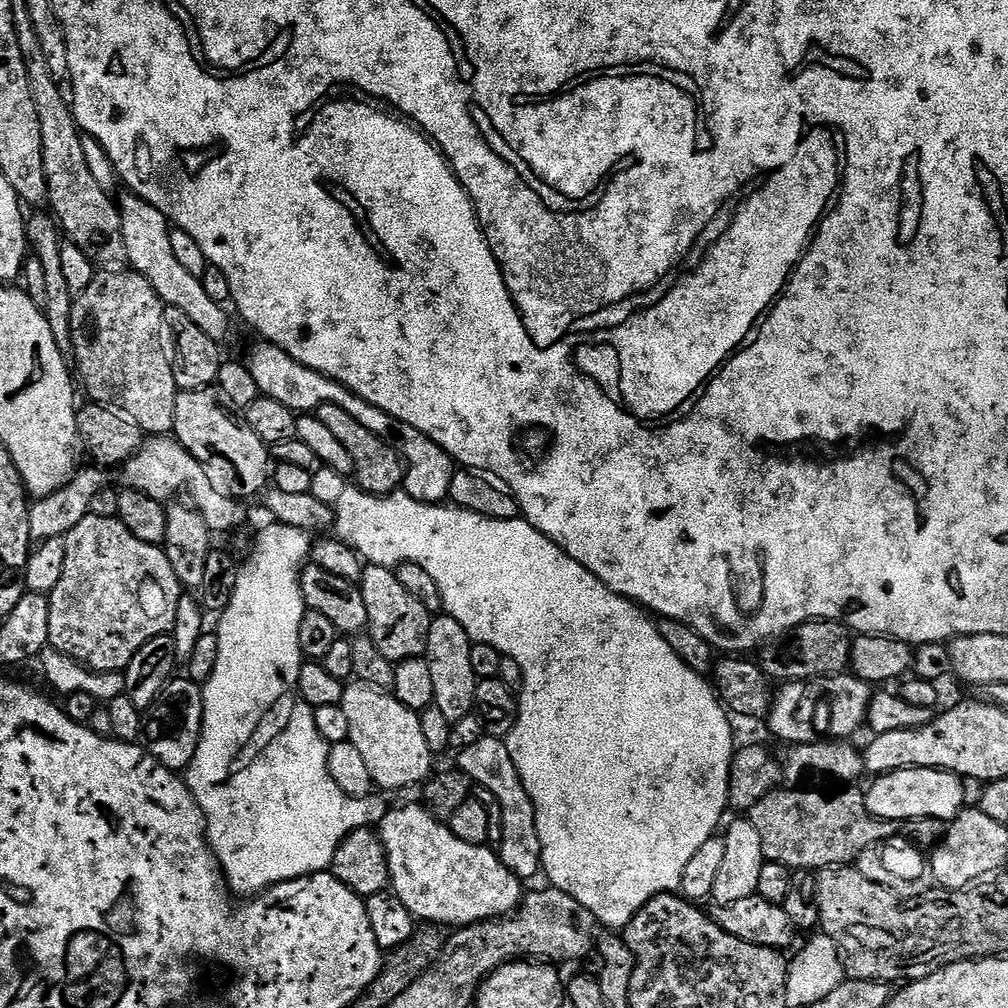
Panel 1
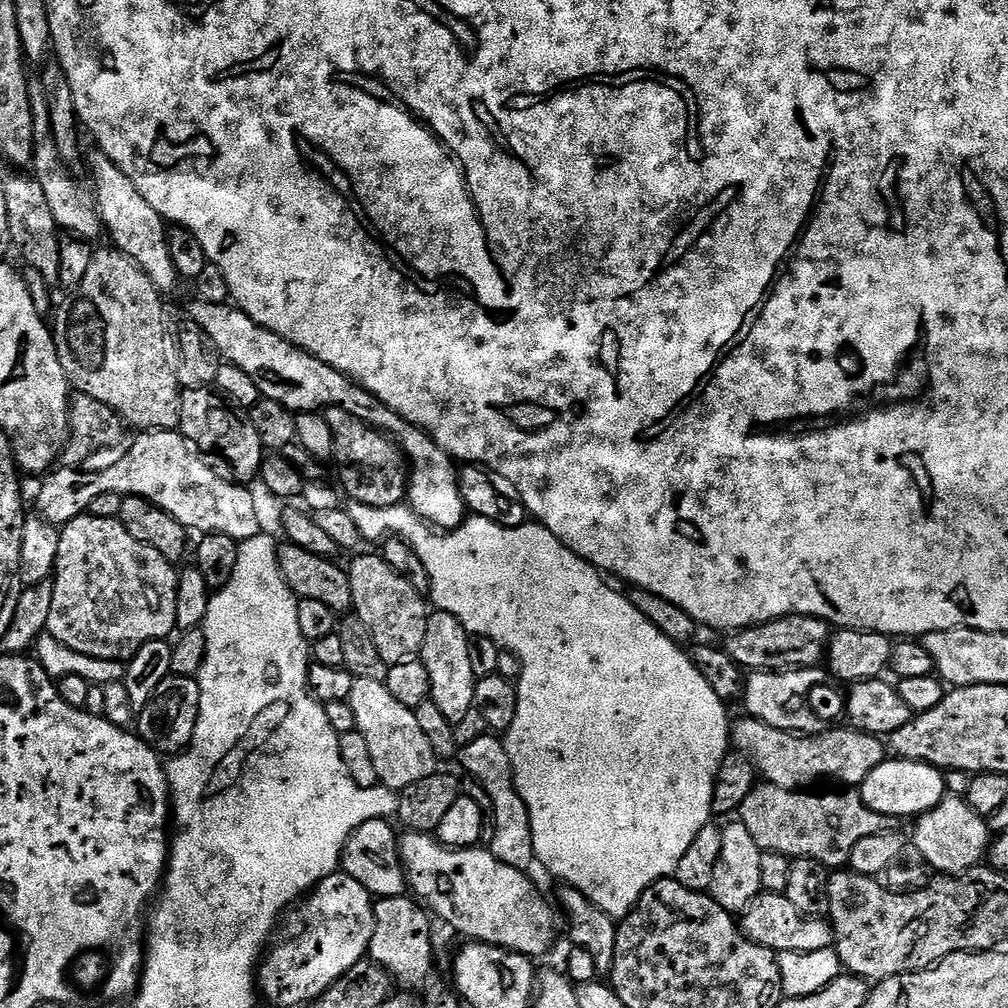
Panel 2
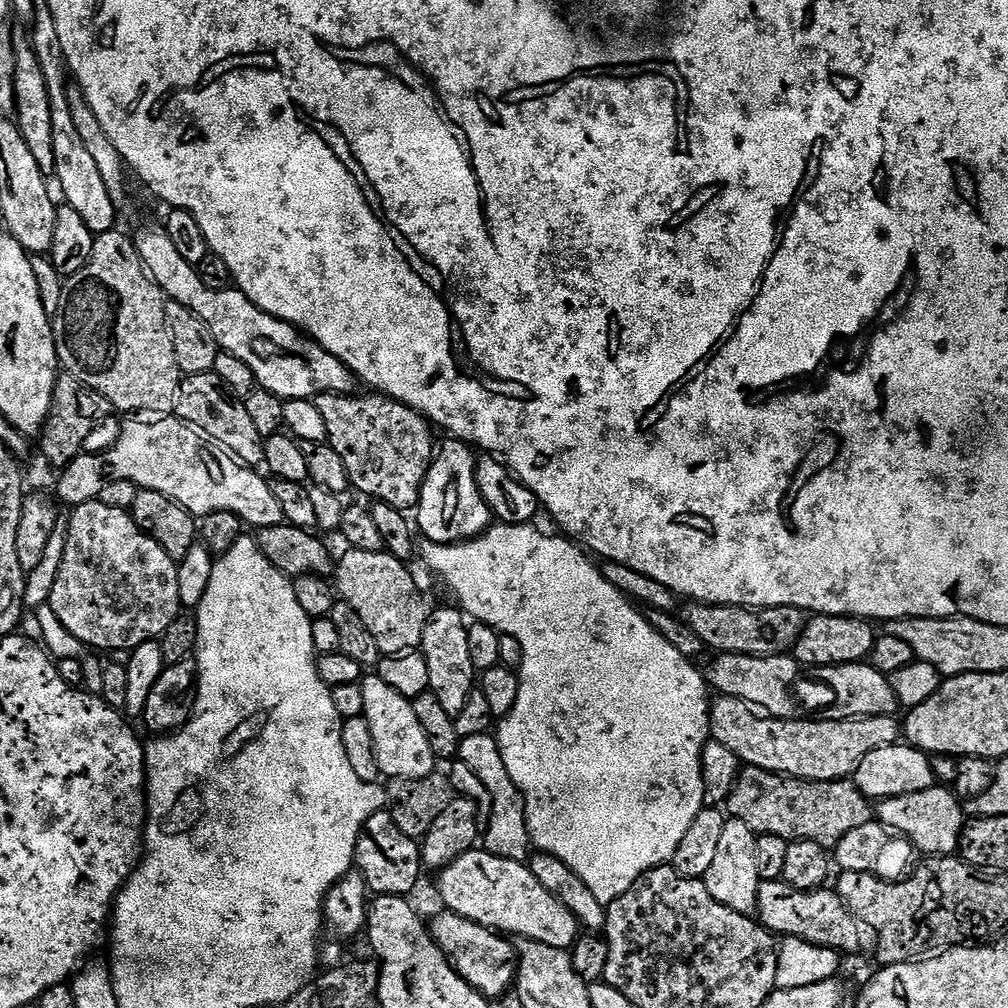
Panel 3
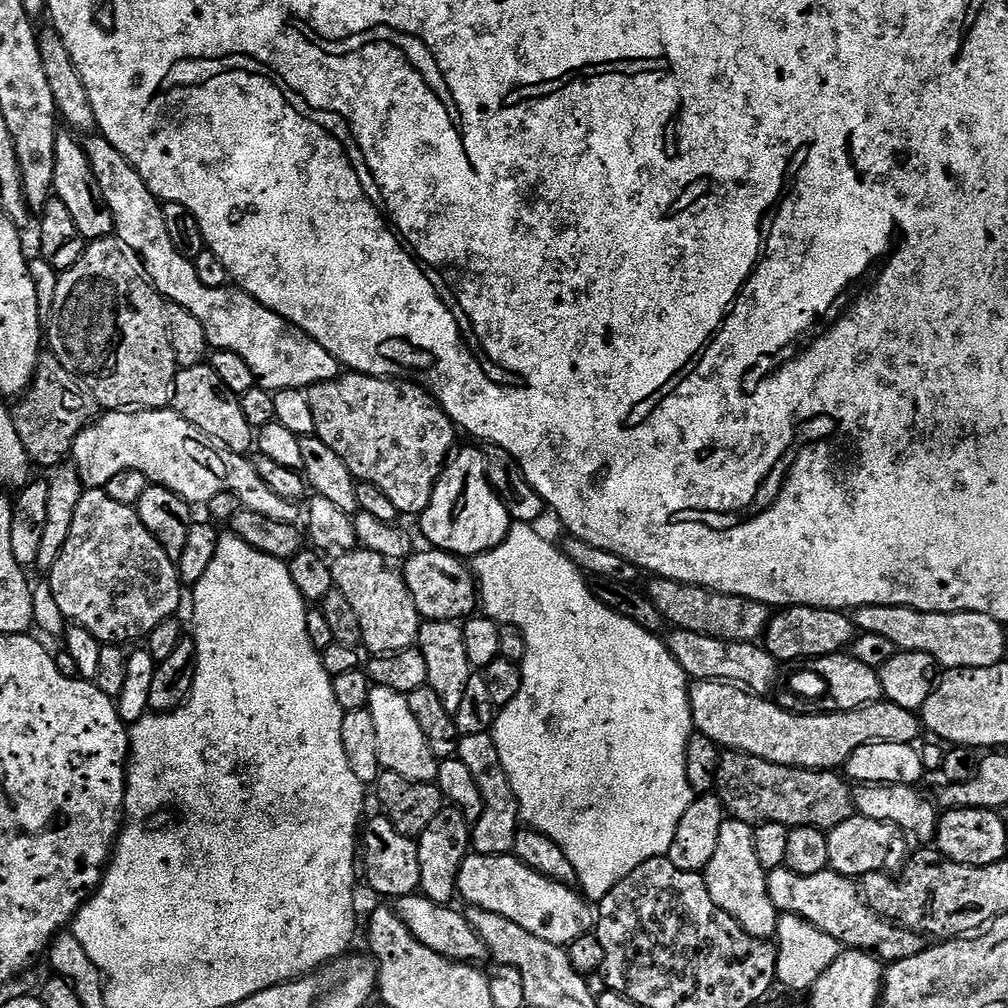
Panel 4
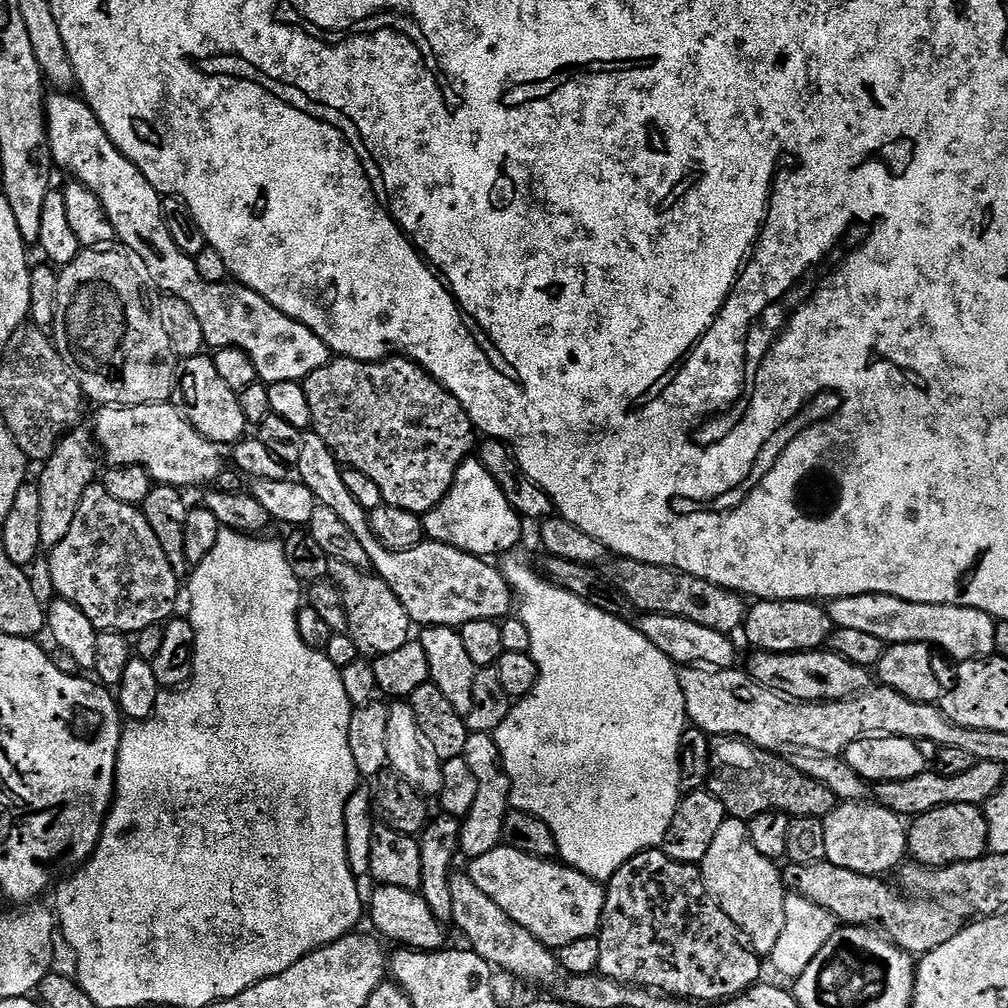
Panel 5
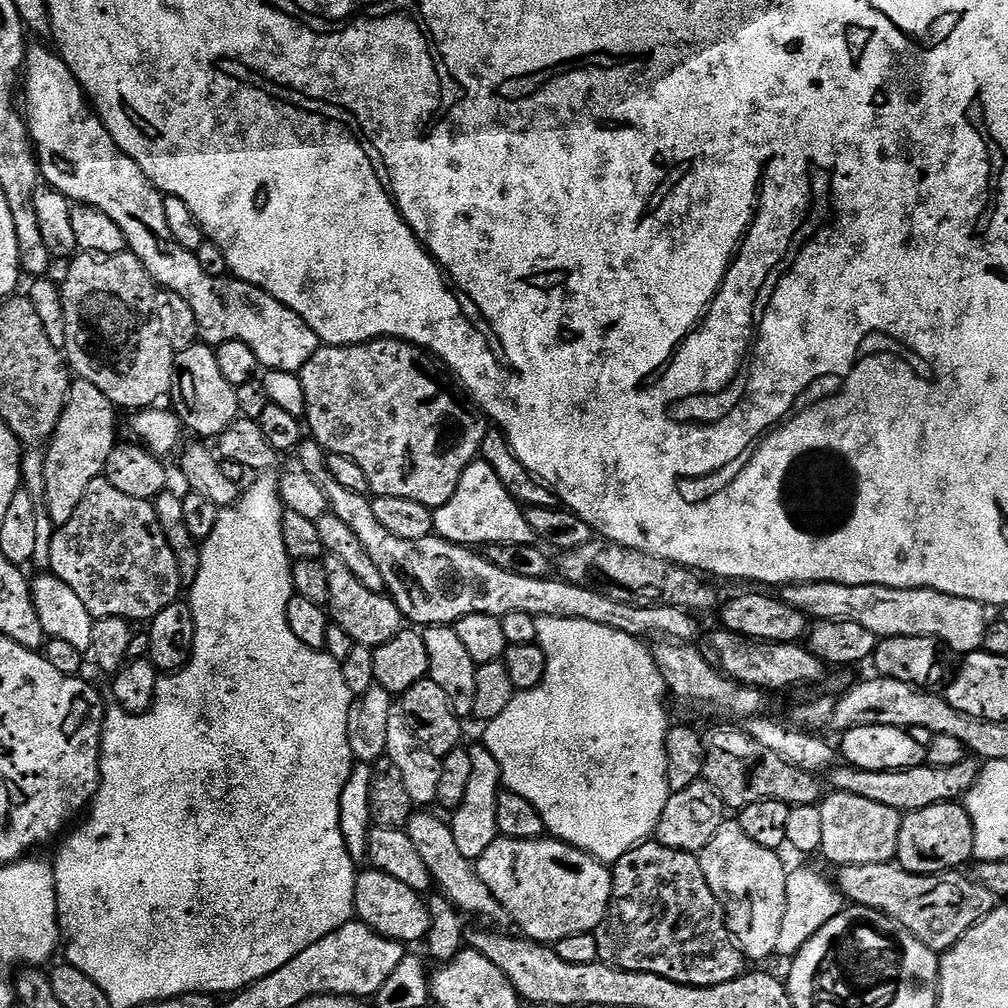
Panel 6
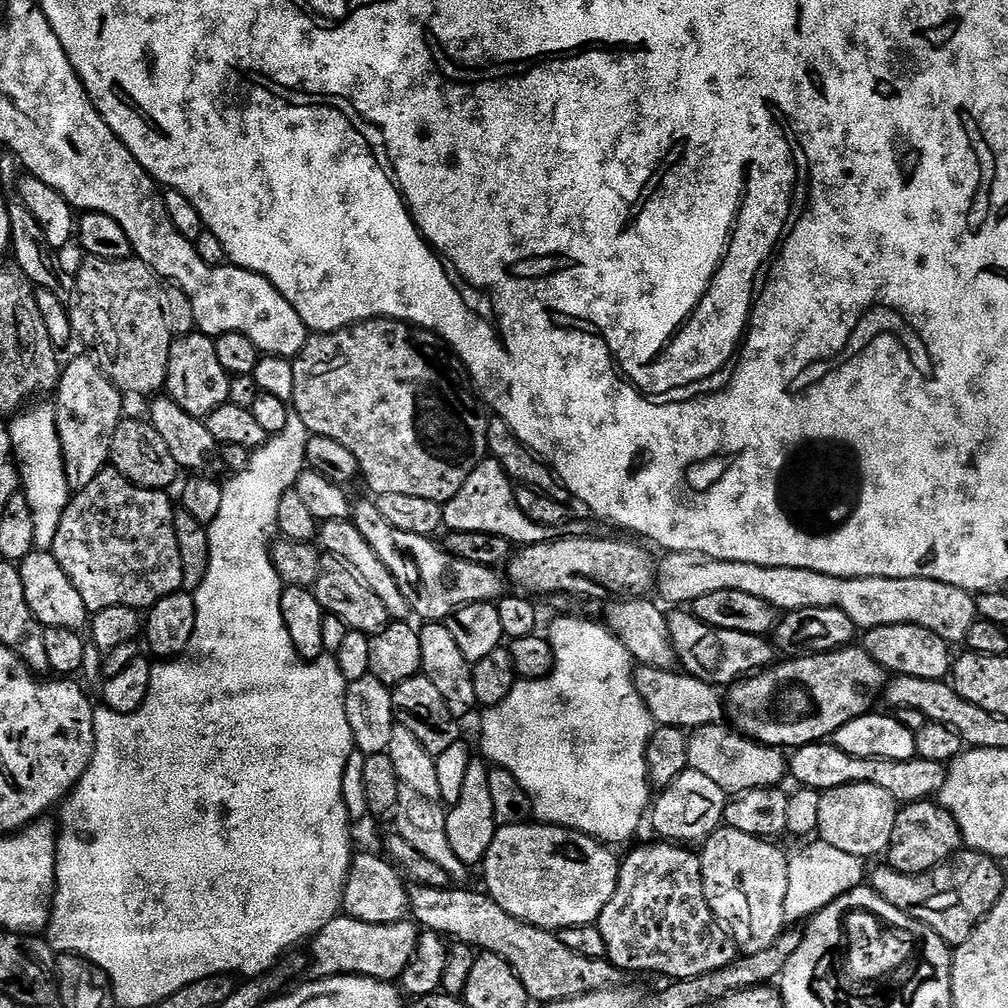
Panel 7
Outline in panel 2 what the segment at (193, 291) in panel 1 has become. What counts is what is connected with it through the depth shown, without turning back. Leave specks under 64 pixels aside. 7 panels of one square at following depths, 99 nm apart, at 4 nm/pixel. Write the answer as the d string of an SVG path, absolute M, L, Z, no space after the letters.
M93 151L88 164L92 167L91 191L94 193L96 208L100 211L100 220L104 223L107 235L112 235L111 243L121 252L130 257L135 264L154 282L154 286L161 294L168 294L176 288L178 277L176 267L170 258L168 245L168 228L163 216L138 194L138 186L118 170L118 166L104 152Z

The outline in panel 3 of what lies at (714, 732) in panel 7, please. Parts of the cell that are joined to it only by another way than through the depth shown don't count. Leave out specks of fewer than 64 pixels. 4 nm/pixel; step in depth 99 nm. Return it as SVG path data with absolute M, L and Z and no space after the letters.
M751 766L745 767L739 778L736 780L736 785L732 788L726 801L726 812L729 817L746 822L746 826L750 826L750 830L761 836L777 836L786 841L805 840L806 842L816 842L824 849L835 849L838 842L842 842L842 838L846 838L846 834L850 834L850 830L855 830L858 826L866 826L873 823L874 808L870 803L868 797L862 795L851 779L845 778L843 780L795 780L793 776L779 776L776 772L767 772L761 768L754 768Z

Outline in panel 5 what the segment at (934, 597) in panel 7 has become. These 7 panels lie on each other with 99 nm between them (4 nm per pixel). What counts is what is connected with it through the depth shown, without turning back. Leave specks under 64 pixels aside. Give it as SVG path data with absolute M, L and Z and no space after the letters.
M858 594L826 604L833 629L859 630L873 638L882 638L887 646L902 642L922 642L931 644L941 653L949 652L953 661L982 660L991 657L996 651L994 630L997 621L982 610L927 604L926 602L906 602L906 598L894 598L890 594Z

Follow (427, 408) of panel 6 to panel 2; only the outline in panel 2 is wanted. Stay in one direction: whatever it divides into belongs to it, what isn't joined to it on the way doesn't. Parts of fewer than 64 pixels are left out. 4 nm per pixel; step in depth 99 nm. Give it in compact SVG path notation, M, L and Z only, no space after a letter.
M326 408L322 414L334 434L339 455L348 459L348 465L344 468L343 491L348 491L355 503L366 506L385 508L405 503L410 464L399 444L391 436L371 428L341 408Z

